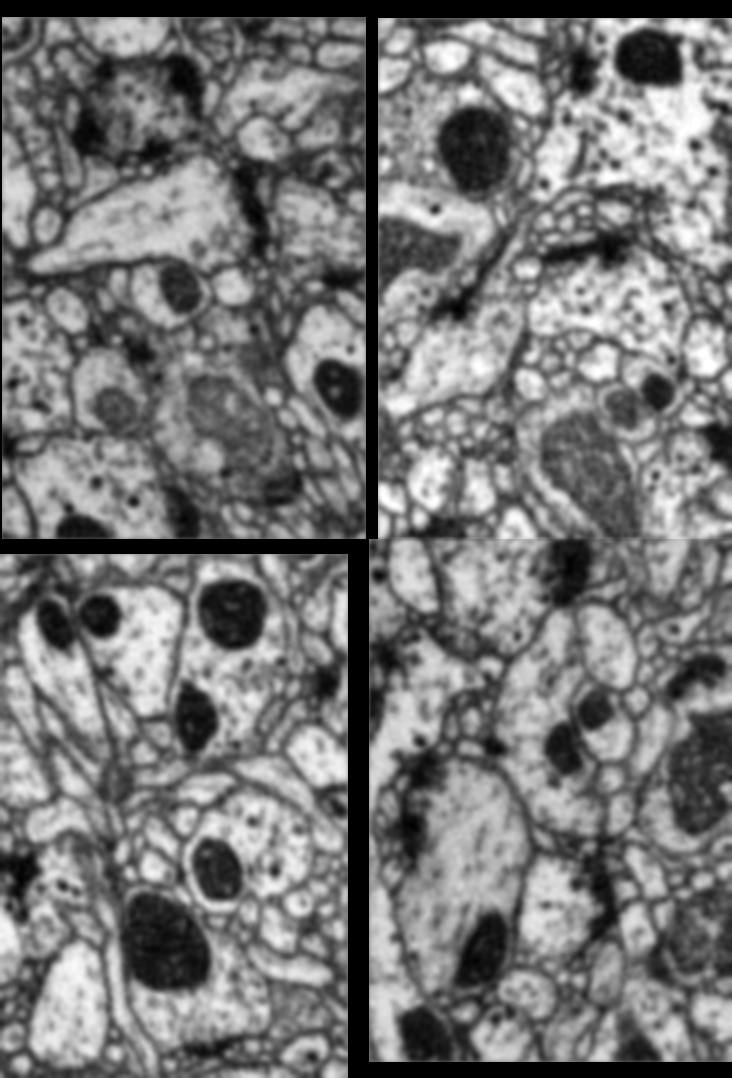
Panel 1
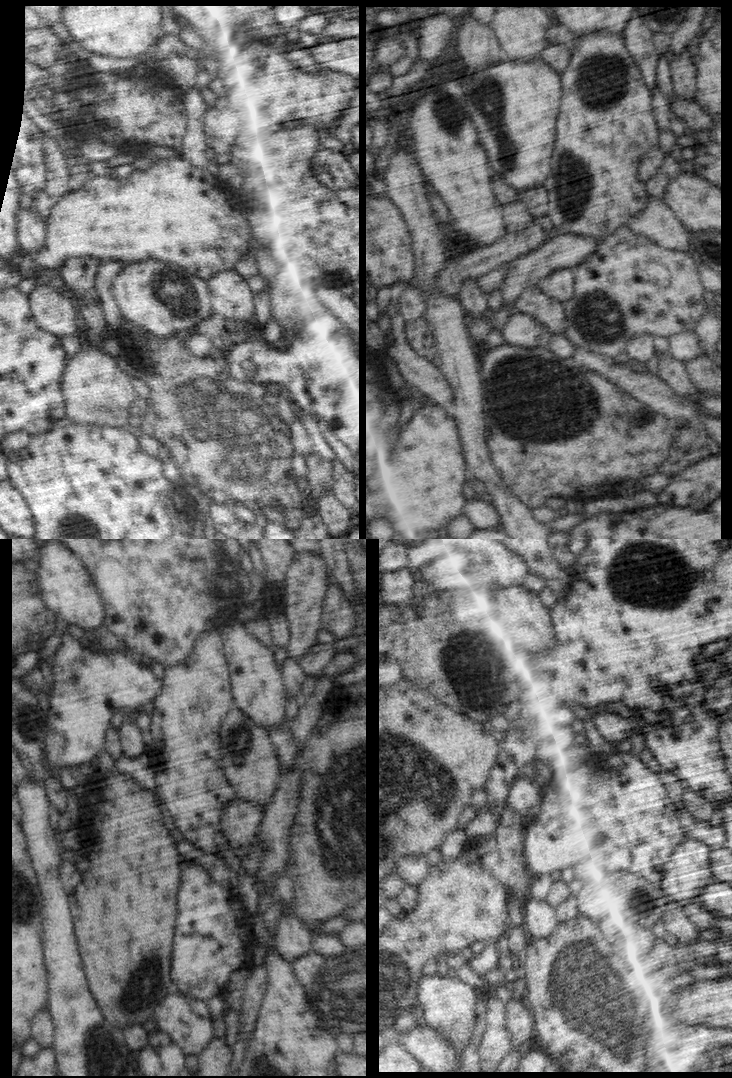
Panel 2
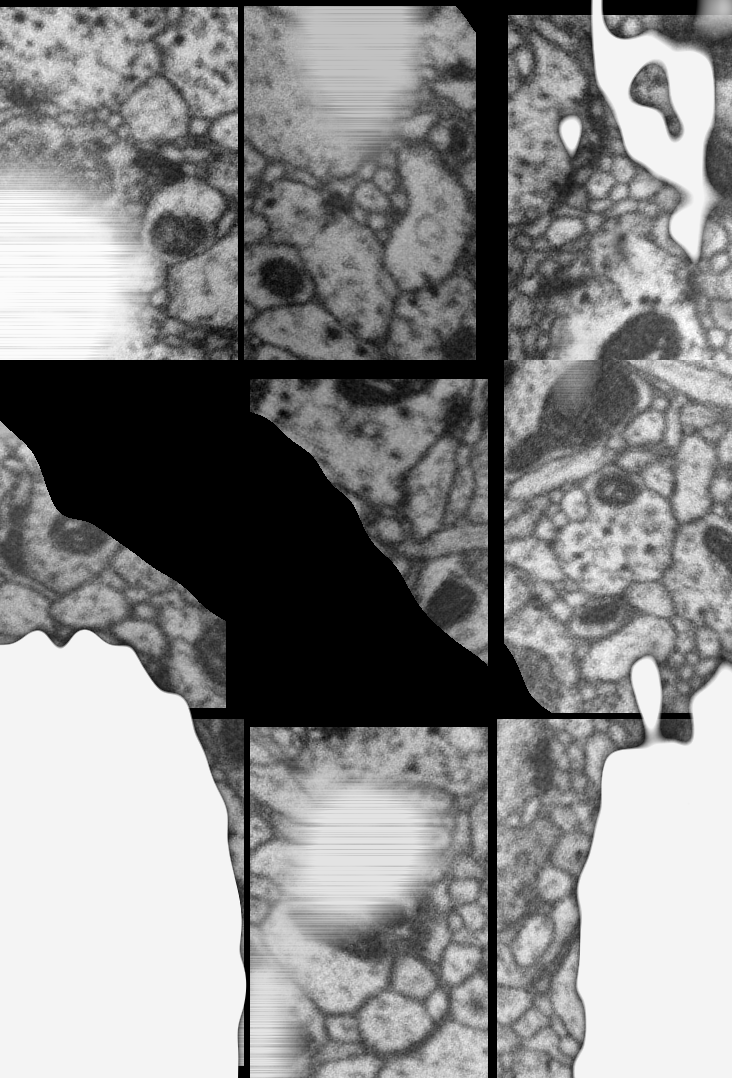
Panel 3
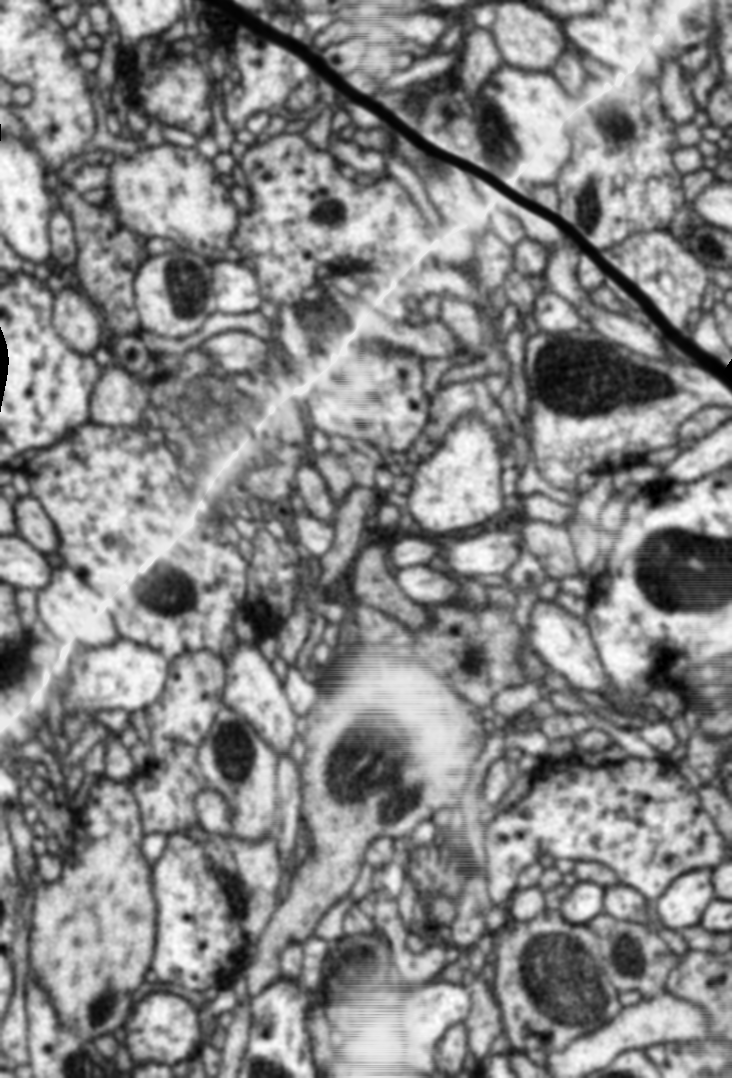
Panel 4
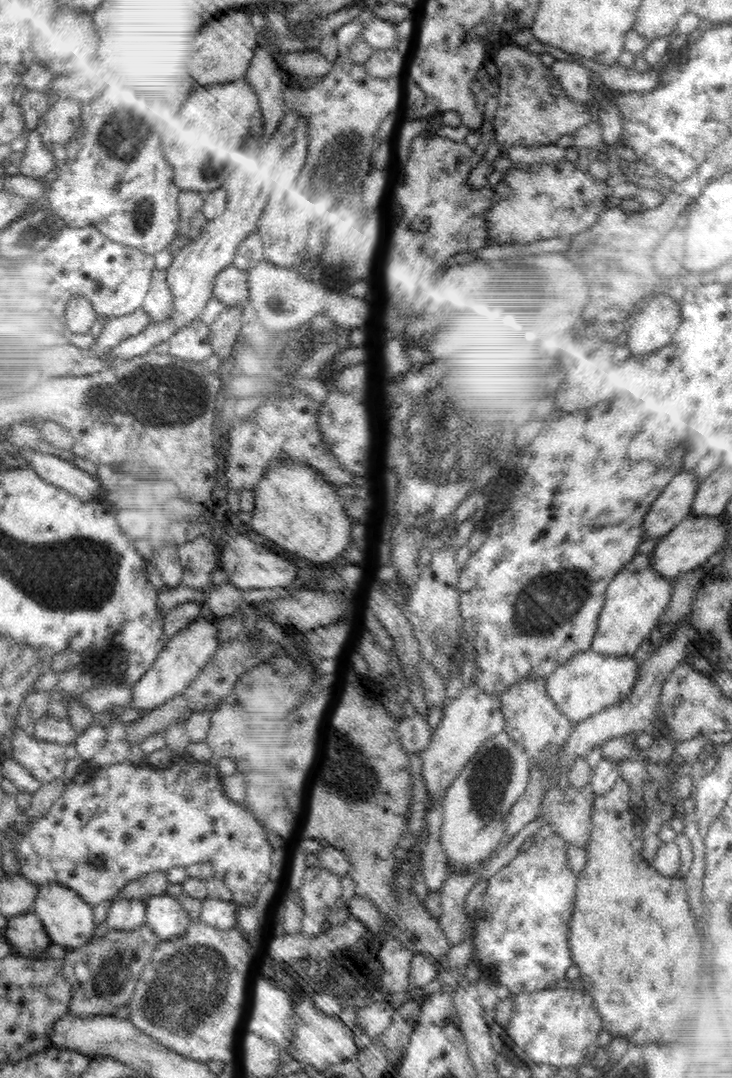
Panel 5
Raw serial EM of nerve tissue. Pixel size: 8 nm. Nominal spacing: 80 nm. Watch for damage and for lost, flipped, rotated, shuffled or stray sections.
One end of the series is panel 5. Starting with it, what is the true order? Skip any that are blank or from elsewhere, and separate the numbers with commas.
5, 4, 3, 2, 1

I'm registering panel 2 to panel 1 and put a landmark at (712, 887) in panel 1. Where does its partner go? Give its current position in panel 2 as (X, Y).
(357, 943)

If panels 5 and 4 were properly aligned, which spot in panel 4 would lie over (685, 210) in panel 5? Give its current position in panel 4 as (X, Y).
(56, 197)

